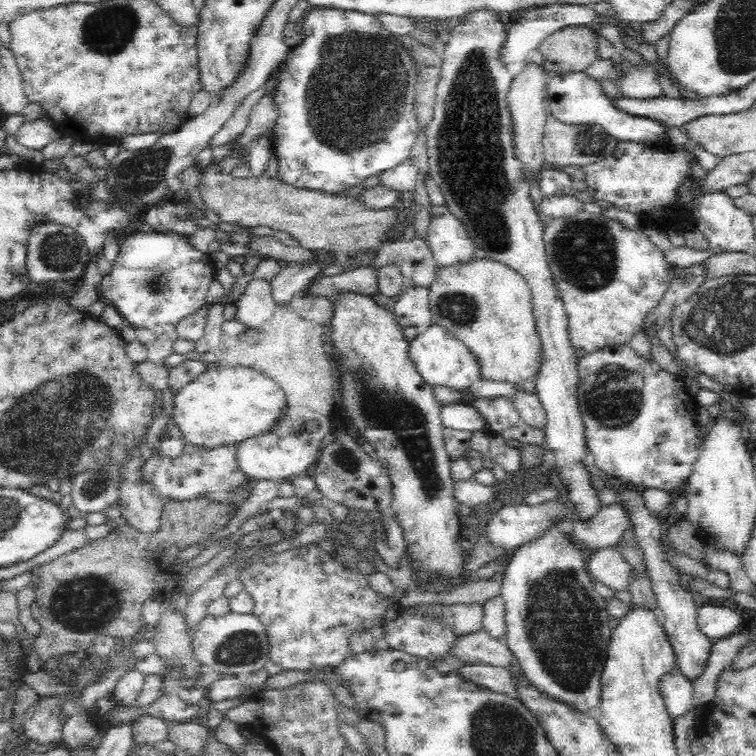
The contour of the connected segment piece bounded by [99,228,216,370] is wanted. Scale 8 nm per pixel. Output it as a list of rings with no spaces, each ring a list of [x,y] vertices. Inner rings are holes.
[[[144,228],[142,232],[138,230],[132,236],[129,235],[126,242],[120,244],[118,256],[111,262],[111,265],[110,274],[106,274],[100,284],[102,300],[116,309],[126,324],[134,329],[146,328],[155,334],[155,341],[147,346],[147,361],[152,362],[158,368],[170,370],[166,366],[166,358],[175,352],[173,347],[178,339],[175,332],[176,324],[188,314],[194,314],[202,304],[206,304],[209,286],[215,280],[216,268],[210,257],[208,254],[194,250],[187,241],[186,235]]]

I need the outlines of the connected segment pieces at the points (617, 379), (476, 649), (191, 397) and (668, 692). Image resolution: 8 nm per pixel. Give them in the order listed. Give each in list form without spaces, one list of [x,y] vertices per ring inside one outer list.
[[[628,344],[608,345],[600,350],[590,352],[586,356],[581,356],[577,360],[577,369],[579,376],[577,390],[579,409],[582,421],[584,422],[584,431],[587,440],[586,448],[593,454],[593,467],[595,470],[601,470],[601,473],[636,484],[636,486],[642,486],[642,488],[656,488],[676,495],[676,488],[680,488],[682,482],[690,476],[707,437],[707,434],[702,432],[697,422],[697,414],[674,414],[678,410],[676,404],[674,404],[674,396],[676,396],[676,388],[680,388],[678,382],[676,382],[676,378],[674,378],[676,374],[664,371],[653,359],[649,360],[649,358],[639,356]]]
[[[483,627],[478,632],[466,633],[451,654],[467,664],[498,668],[511,668],[517,662],[510,647],[503,640],[492,638]]]
[[[208,366],[208,370],[199,374],[176,392],[174,396],[172,423],[182,432],[184,441],[200,443],[208,448],[216,448],[230,443],[238,444],[243,440],[258,437],[274,431],[287,416],[288,399],[280,385],[272,377],[246,366]]]
[[[677,665],[668,676],[664,676],[660,694],[672,719],[680,718],[688,710],[696,708],[692,701],[693,685],[677,672]]]

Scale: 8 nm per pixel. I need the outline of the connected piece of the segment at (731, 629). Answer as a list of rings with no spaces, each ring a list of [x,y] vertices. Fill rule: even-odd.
[[[701,602],[697,609],[697,625],[711,641],[733,635],[742,621],[741,609],[709,605],[705,602]]]

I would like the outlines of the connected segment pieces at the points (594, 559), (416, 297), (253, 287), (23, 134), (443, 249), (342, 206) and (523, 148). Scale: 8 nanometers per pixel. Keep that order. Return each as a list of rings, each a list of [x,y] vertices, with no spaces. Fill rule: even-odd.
[[[604,547],[592,552],[586,558],[588,577],[600,581],[614,591],[625,590],[629,583],[630,567],[623,556],[613,547]]]
[[[407,285],[400,299],[391,307],[395,313],[395,321],[402,328],[432,325],[429,291],[424,286]]]
[[[252,280],[246,291],[233,304],[236,307],[236,318],[246,328],[258,329],[272,318],[277,302],[271,294],[271,282]]]
[[[50,118],[28,120],[19,126],[15,133],[17,142],[30,150],[42,150],[49,142],[60,138]]]
[[[434,209],[430,214],[427,241],[436,266],[463,263],[474,256],[474,244],[462,221],[450,211]]]
[[[210,162],[207,166],[202,167],[200,180],[198,180],[198,194],[202,196],[207,212],[211,211],[221,222],[228,222],[234,226],[268,226],[274,230],[287,232],[299,242],[304,250],[326,249],[338,252],[345,258],[355,250],[365,249],[372,245],[379,247],[382,243],[387,242],[388,230],[398,221],[396,209],[392,209],[392,207],[384,210],[366,210],[355,204],[350,196],[301,189],[282,182],[278,176],[251,175],[250,177],[234,178],[231,173],[225,173],[216,162]]]
[[[528,63],[524,70],[512,80],[508,94],[508,108],[511,111],[512,123],[515,124],[516,155],[523,164],[526,179],[533,176],[539,179],[539,170],[547,166],[543,160],[543,130],[545,125],[545,112],[543,109],[544,94],[547,87],[543,82],[545,72],[541,72],[541,63]]]

